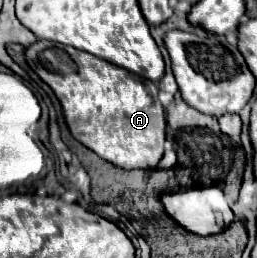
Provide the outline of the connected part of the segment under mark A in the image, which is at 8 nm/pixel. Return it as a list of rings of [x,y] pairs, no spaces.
[[[37,40],[25,50],[29,68],[55,92],[61,102],[65,122],[83,146],[93,150],[99,158],[125,168],[147,170],[157,168],[163,158],[165,144],[165,110],[157,98],[157,84],[109,64],[89,52],[73,46]]]

